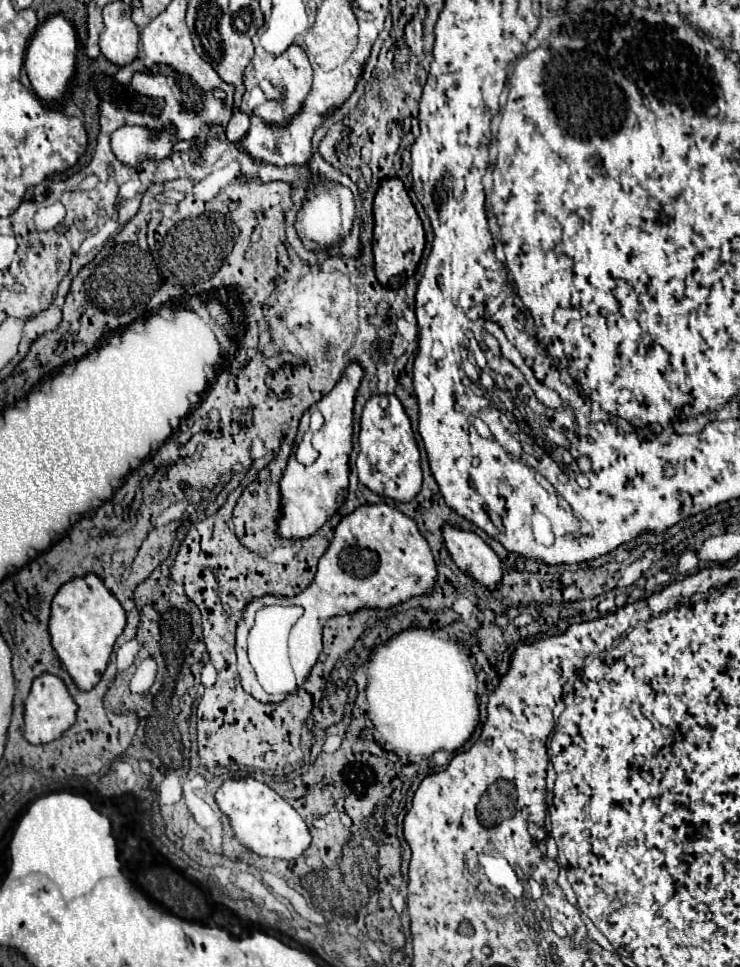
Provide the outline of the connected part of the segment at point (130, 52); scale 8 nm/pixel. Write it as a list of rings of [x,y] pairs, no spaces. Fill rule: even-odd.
[[[112,1],[104,7],[104,33],[100,35],[102,55],[118,67],[130,65],[138,55],[140,31],[132,23],[132,7],[124,1]]]

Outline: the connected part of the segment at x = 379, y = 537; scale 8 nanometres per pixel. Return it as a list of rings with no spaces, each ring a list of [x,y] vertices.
[[[386,503],[364,505],[364,507],[358,507],[354,513],[346,515],[338,523],[338,527],[334,531],[334,539],[330,541],[330,547],[320,557],[314,581],[302,593],[298,593],[294,597],[266,597],[264,601],[304,607],[302,619],[298,619],[290,631],[290,657],[294,661],[294,669],[300,671],[298,677],[304,679],[304,677],[308,677],[308,669],[314,667],[314,663],[322,651],[322,627],[328,619],[332,619],[336,615],[356,613],[364,607],[390,609],[390,607],[400,605],[412,597],[432,595],[432,591],[436,587],[436,571],[438,569],[434,563],[432,551],[430,551],[426,539],[420,535],[416,523],[410,517],[406,517],[404,513],[400,513],[398,509],[394,509]]]

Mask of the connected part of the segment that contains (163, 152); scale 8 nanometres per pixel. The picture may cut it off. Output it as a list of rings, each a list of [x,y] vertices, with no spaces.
[[[120,127],[112,133],[112,151],[126,165],[138,165],[144,157],[164,159],[172,151],[188,151],[194,141],[178,141],[172,131],[158,139],[150,139],[144,127]]]

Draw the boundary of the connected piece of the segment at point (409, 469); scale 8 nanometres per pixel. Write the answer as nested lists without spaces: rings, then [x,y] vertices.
[[[372,395],[368,399],[362,413],[362,427],[358,441],[360,441],[360,451],[356,467],[360,483],[364,483],[370,491],[374,491],[380,497],[388,497],[398,503],[412,501],[422,485],[420,451],[414,441],[410,419],[396,395]]]

